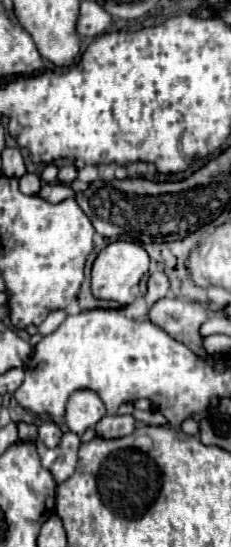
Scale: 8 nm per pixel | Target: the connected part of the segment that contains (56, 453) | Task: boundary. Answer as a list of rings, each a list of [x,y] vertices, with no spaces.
[[[63,433],[61,443],[55,449],[45,449],[41,453],[41,463],[45,469],[49,469],[57,483],[63,483],[77,465],[77,451],[81,445],[81,437],[77,433]]]

